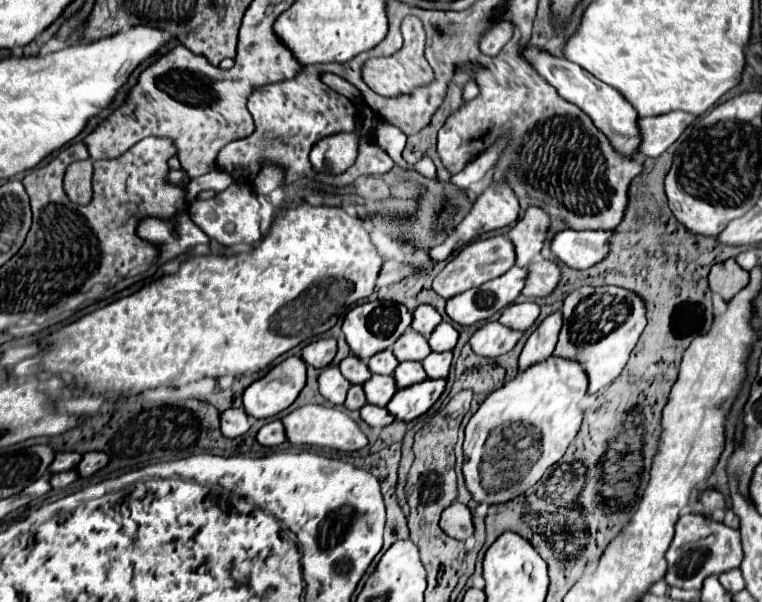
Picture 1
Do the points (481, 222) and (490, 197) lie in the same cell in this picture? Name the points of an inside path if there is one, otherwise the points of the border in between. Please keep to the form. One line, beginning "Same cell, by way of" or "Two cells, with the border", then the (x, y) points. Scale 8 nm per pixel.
Same cell, by way of (495, 209)

